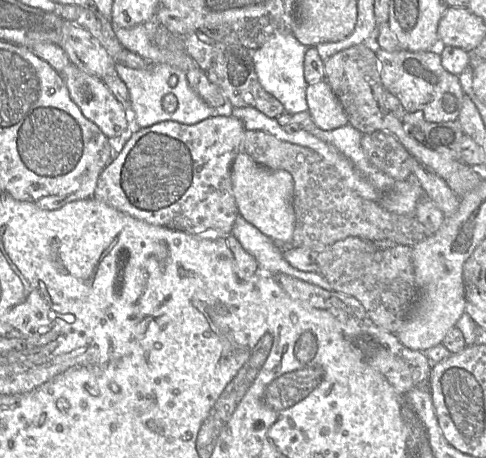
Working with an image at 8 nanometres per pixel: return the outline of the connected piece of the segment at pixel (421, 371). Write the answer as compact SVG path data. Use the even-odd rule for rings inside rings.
M286 274L276 276L286 293L295 300L330 312L339 322L344 338L351 345L357 358L381 373L397 393L406 395L415 387L430 385L432 363L421 351L404 346L395 334L378 327L368 316L362 304L354 297L304 282Z

